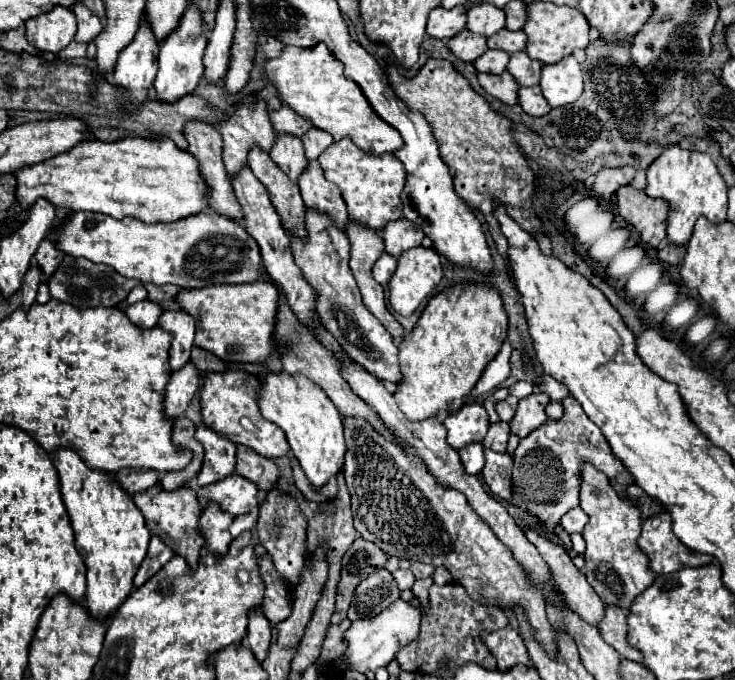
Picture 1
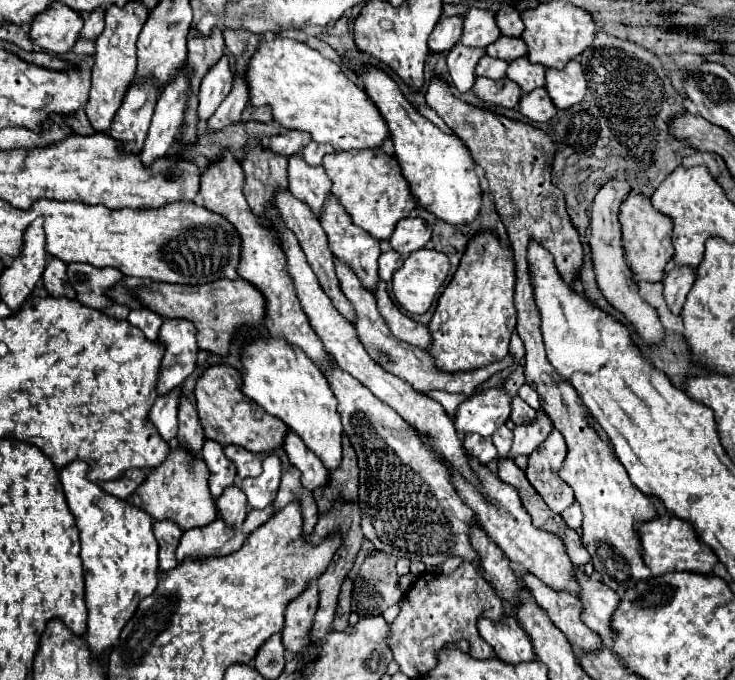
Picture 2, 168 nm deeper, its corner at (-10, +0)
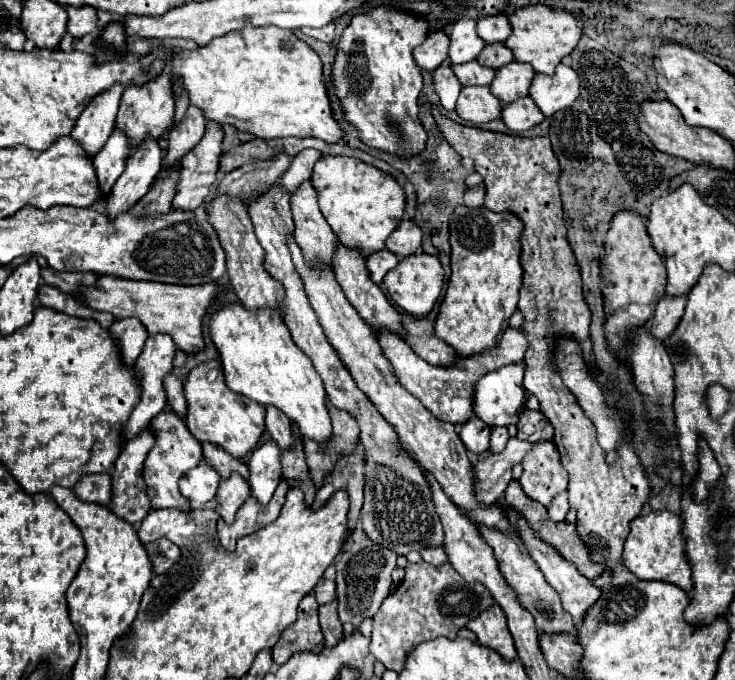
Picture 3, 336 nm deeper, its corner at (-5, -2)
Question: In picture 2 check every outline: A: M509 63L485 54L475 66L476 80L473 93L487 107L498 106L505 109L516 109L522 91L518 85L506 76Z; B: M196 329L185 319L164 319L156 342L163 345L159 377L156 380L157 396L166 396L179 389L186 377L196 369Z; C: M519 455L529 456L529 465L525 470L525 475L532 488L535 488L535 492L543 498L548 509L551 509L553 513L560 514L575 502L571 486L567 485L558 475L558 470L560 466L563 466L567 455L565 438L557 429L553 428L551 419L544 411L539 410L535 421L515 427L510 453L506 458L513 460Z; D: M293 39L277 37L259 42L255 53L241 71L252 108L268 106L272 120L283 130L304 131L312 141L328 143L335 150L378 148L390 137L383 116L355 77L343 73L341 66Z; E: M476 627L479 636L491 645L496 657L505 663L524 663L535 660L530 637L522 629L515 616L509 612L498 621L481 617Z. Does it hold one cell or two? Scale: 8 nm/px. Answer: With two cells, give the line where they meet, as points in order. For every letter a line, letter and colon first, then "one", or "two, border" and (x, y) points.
A: two, border (505, 76), (498, 79), (486, 76), (476, 77)
B: one
C: two, border (553, 428), (542, 442), (528, 455)
D: one
E: one

